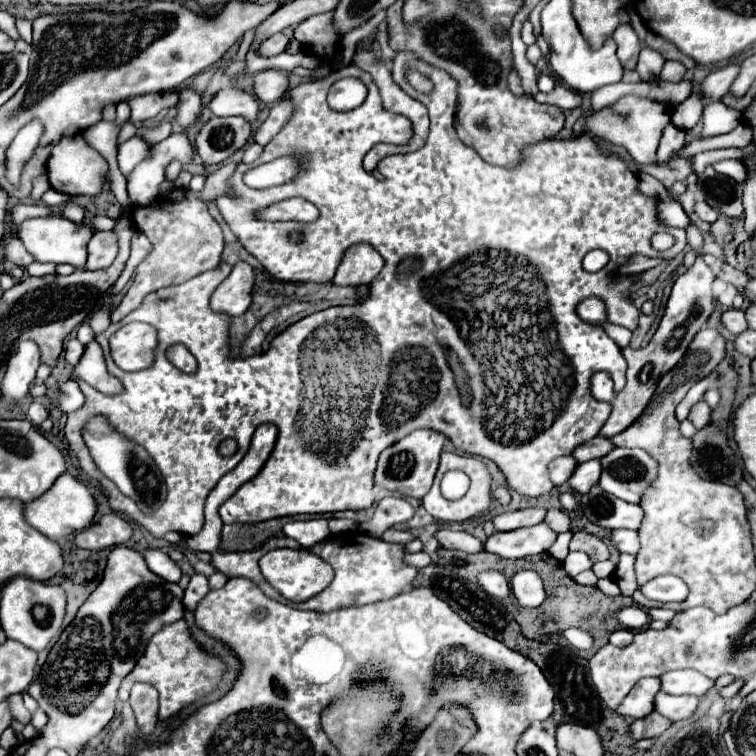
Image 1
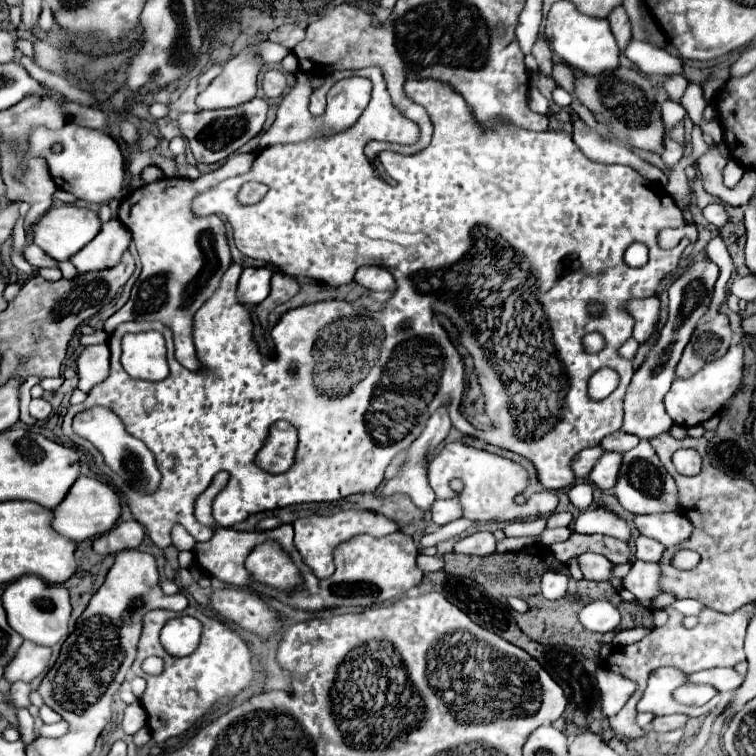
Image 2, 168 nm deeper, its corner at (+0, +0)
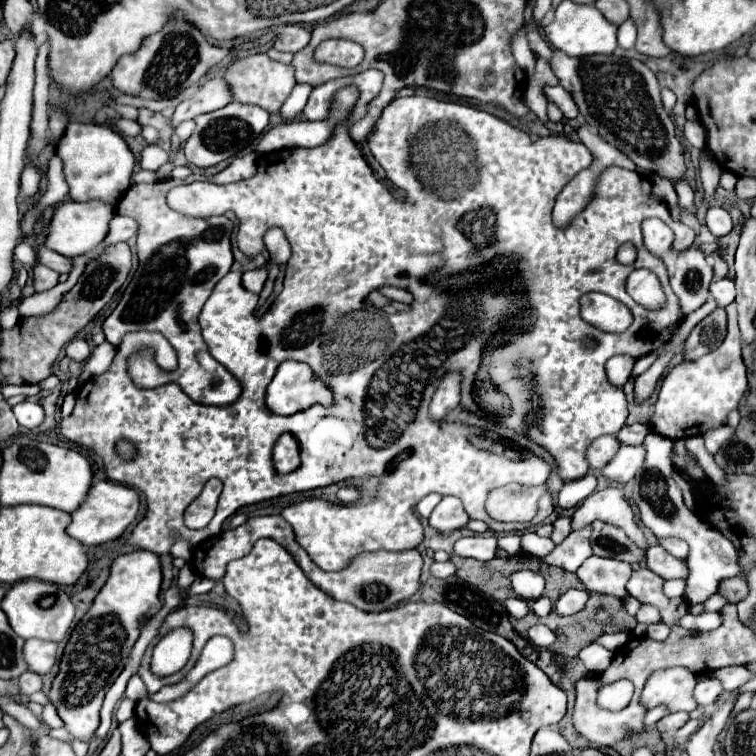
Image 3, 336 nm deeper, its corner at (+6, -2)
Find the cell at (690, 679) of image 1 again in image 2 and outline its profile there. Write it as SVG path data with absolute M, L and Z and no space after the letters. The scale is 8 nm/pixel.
M716 667L716 669L708 669L708 671L698 671L698 673L690 673L690 675L686 675L688 677L688 683L706 683L706 685L714 685L714 689L718 689L720 693L724 693L724 691L734 691L734 689L738 689L740 685L742 685L742 677L734 671L734 669L730 669L730 667L726 667L726 669L720 669L720 667Z

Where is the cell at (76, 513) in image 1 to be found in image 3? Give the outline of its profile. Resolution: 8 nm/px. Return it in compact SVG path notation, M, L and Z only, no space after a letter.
M98 481L92 485L86 501L72 513L72 523L68 525L66 531L70 537L78 539L86 547L102 545L118 539L128 529L128 525L134 523L134 519L138 517L138 509L140 509L140 497L136 489L112 481Z

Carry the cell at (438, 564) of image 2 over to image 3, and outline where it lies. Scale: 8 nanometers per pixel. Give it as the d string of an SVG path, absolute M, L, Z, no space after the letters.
M448 561L448 563L432 563L432 565L430 565L430 573L432 573L434 577L444 579L444 577L450 577L450 575L456 573L456 565L454 565L452 561Z

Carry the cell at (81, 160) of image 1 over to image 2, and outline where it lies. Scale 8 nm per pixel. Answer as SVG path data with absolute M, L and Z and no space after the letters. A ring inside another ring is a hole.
M66 123L58 131L36 127L28 135L28 149L24 151L22 161L14 173L18 179L22 177L20 173L26 171L26 161L32 157L46 159L56 187L62 191L74 193L78 199L84 199L88 203L98 203L98 205L106 203L110 199L120 199L120 191L122 191L122 183L124 183L124 157L120 153L118 143L112 137L108 137L104 131L80 127L76 123ZM54 143L62 143L62 147L64 147L62 153L50 151L50 147Z

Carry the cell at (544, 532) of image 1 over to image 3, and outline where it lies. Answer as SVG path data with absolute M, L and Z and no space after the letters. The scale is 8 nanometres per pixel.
M560 517L560 519L556 519L554 521L554 533L552 533L552 541L558 545L558 543L562 543L568 535L570 535L570 531L572 531L572 527L570 527L570 521L572 521L572 517Z

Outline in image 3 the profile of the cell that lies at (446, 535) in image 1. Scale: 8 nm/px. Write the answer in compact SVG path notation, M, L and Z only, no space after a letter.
M468 535L456 541L454 553L460 557L472 557L478 561L490 561L498 549L496 535Z

